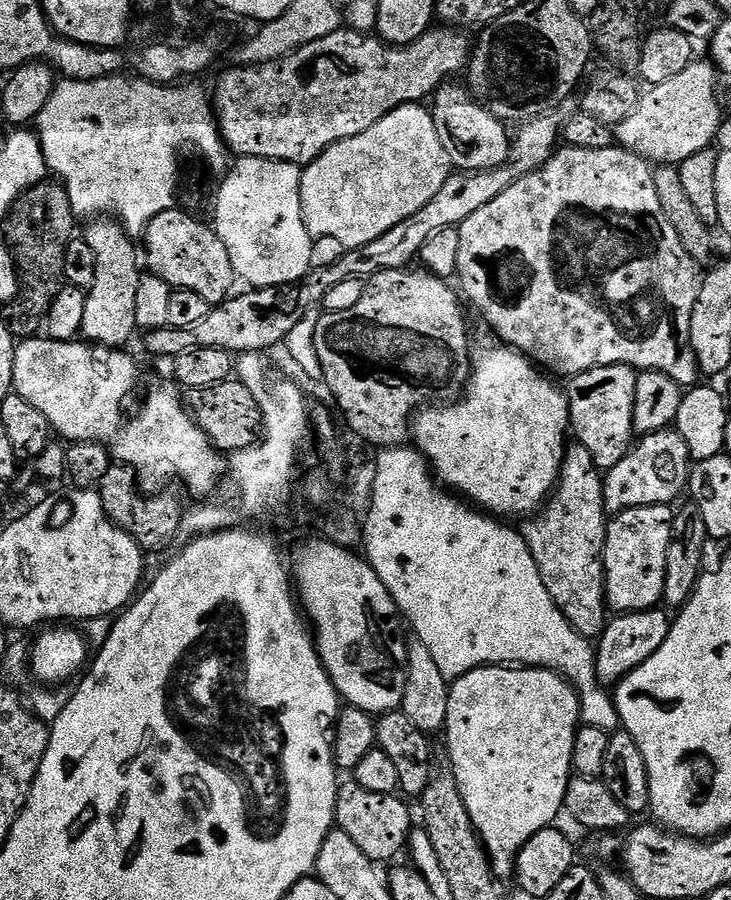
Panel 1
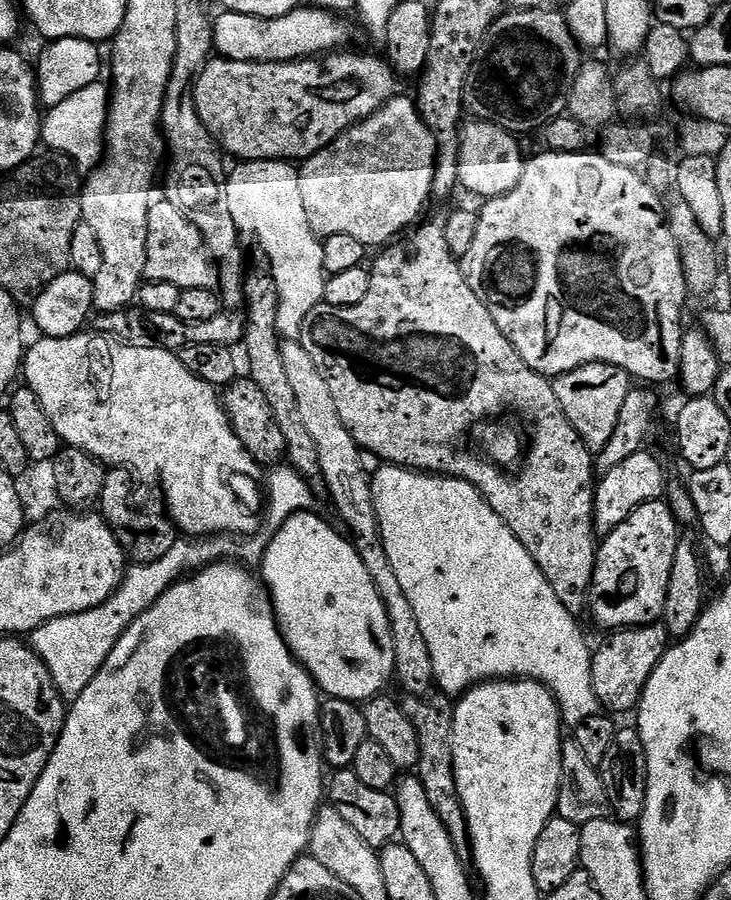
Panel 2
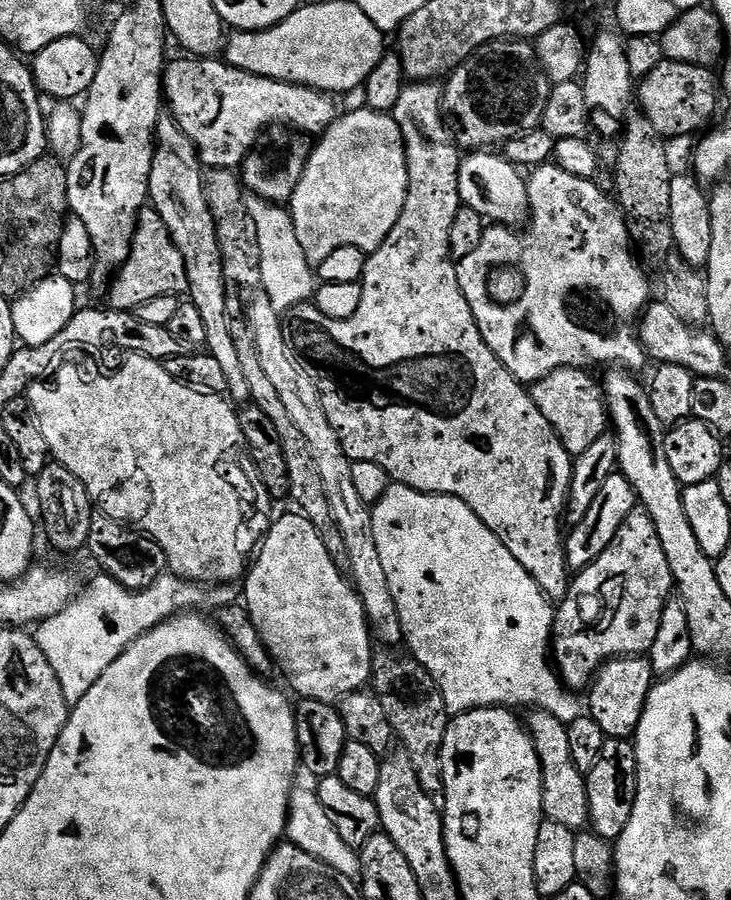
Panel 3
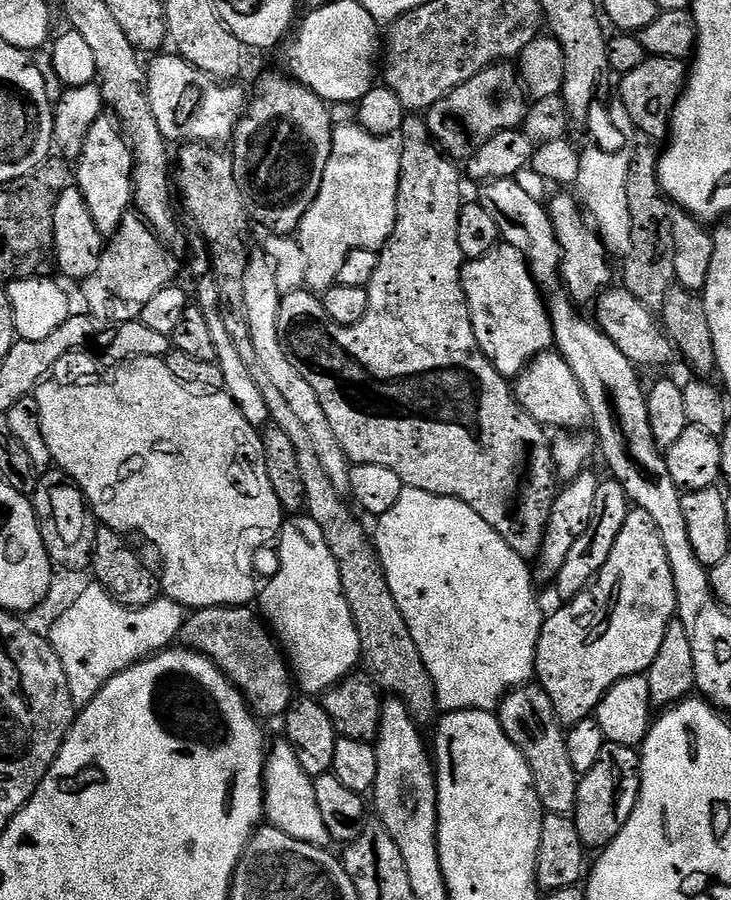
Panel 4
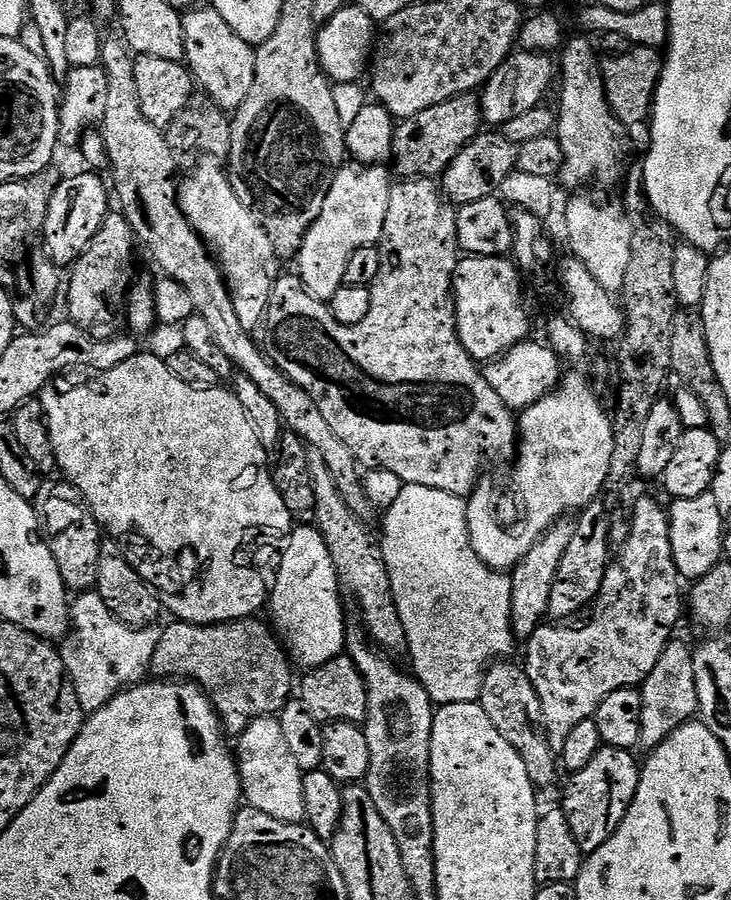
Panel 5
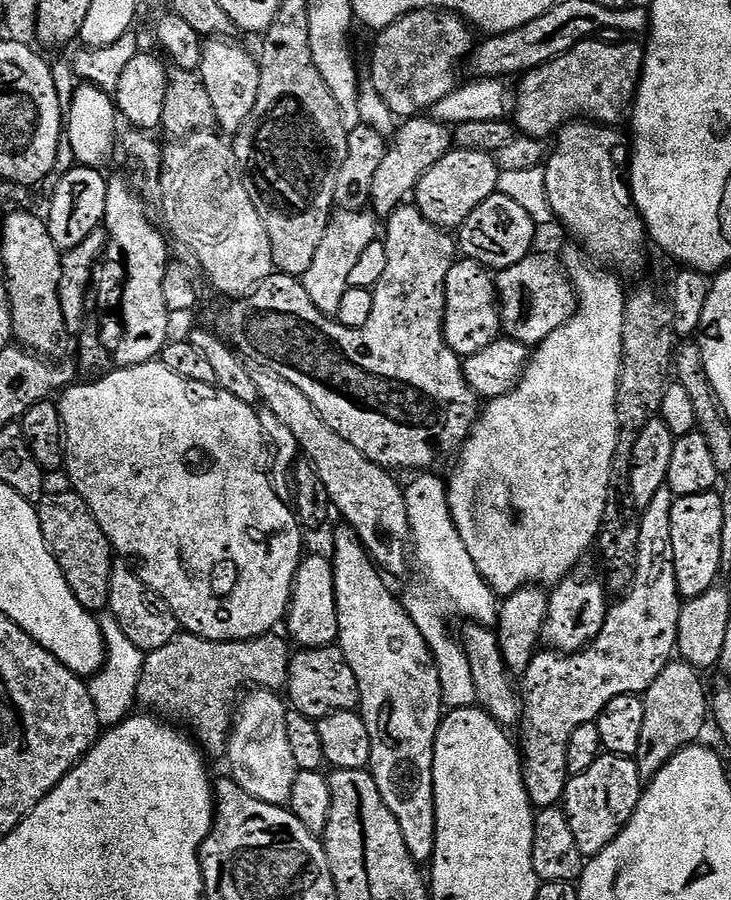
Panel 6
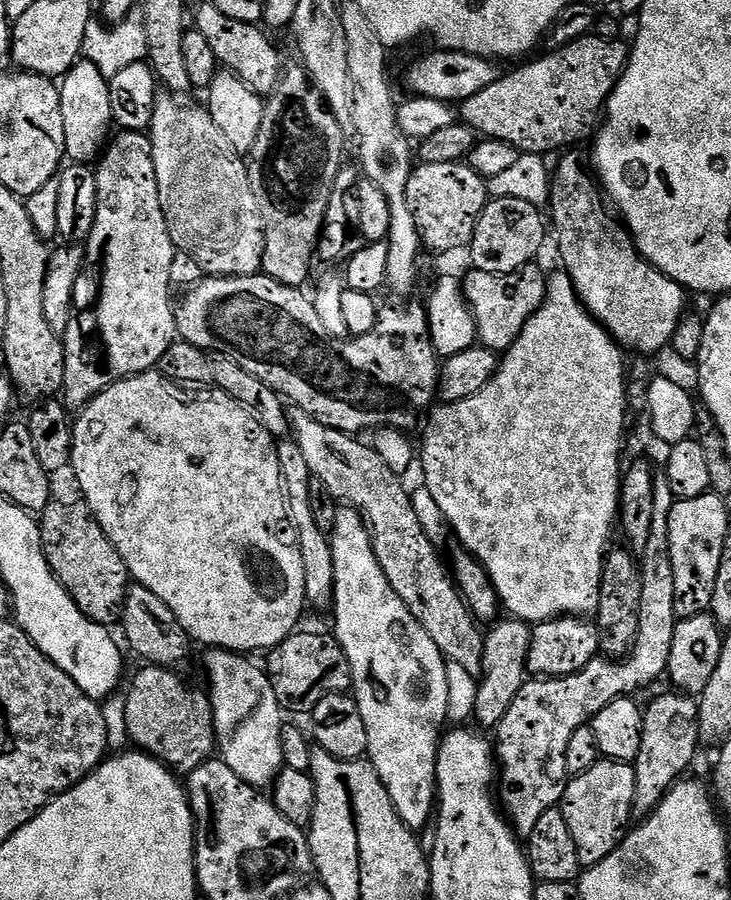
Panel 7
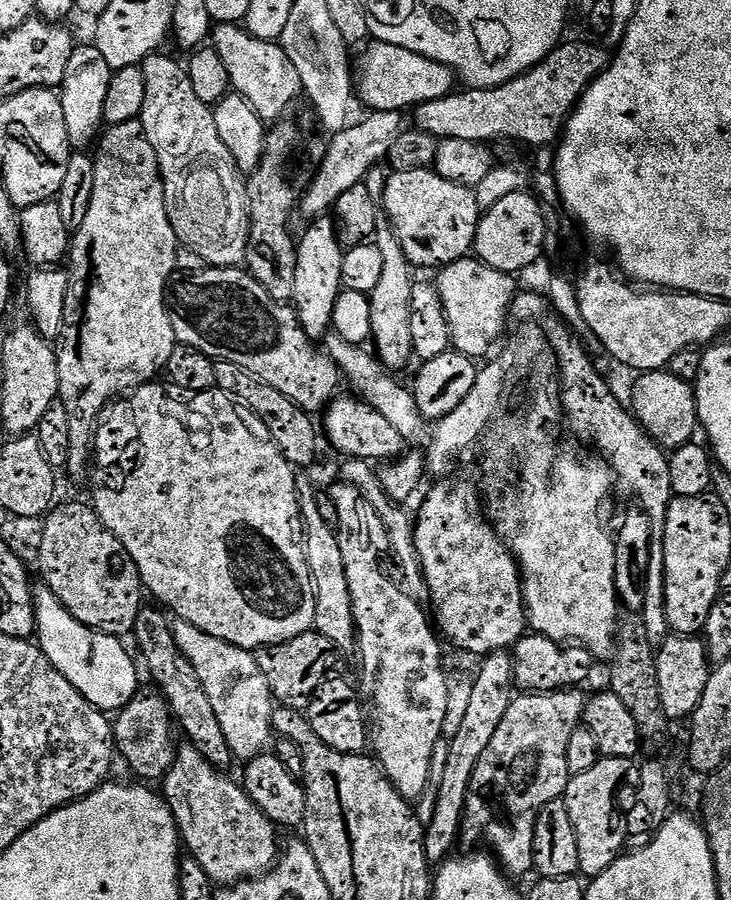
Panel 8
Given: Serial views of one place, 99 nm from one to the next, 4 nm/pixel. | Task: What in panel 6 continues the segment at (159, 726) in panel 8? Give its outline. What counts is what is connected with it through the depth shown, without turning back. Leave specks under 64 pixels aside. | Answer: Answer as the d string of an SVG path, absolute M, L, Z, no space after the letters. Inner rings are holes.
M191 634L175 636L166 646L145 655L136 704L165 721L192 724L191 735L203 755L209 761L223 761L228 755L228 738L232 734L240 688L259 686L264 690L280 690L288 683L289 641L283 635L276 635L249 640L207 640Z

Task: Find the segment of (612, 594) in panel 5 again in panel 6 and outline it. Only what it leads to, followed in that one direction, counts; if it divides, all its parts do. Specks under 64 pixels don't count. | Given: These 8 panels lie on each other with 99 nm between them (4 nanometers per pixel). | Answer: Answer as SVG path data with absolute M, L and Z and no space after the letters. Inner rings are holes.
M668 487L658 490L648 508L643 509L640 518L640 537L638 538L638 566L631 588L623 593L618 604L613 603L608 617L594 642L590 642L581 652L537 651L518 684L522 697L524 715L524 748L522 744L522 763L524 766L524 785L528 798L537 809L551 808L564 799L564 791L570 779L566 766L566 746L570 746L570 734L583 724L595 724L596 719L606 710L610 702L619 696L634 696L647 690L654 678L673 659L676 652L676 635L682 597L676 581L674 566L674 546L670 538L670 514L674 497Z

